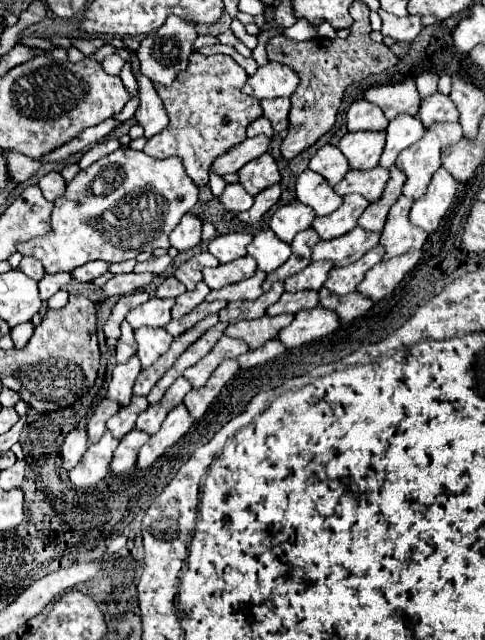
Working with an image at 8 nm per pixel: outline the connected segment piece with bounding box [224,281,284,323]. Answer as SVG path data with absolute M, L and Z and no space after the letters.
M276 281L272 285L270 291L266 291L264 295L260 295L254 301L236 301L236 303L228 303L226 305L226 315L224 319L228 323L236 323L236 321L244 321L244 319L260 319L266 313L266 307L276 303L280 299L280 295L284 293L284 283Z

